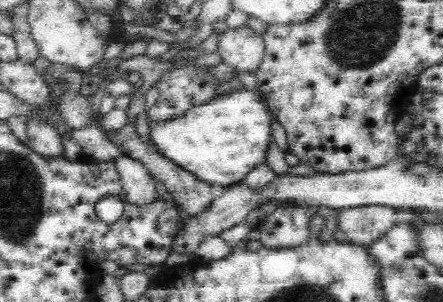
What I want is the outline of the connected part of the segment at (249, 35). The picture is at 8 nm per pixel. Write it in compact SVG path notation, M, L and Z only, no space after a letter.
M245 25L227 29L219 36L216 52L222 62L229 64L236 72L255 73L265 56L263 35Z

